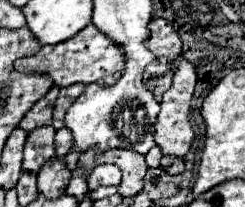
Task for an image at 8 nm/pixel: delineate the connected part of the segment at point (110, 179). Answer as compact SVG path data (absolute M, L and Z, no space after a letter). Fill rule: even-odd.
M100 164L88 178L88 188L94 190L98 186L118 186L122 180L122 172L114 164Z

